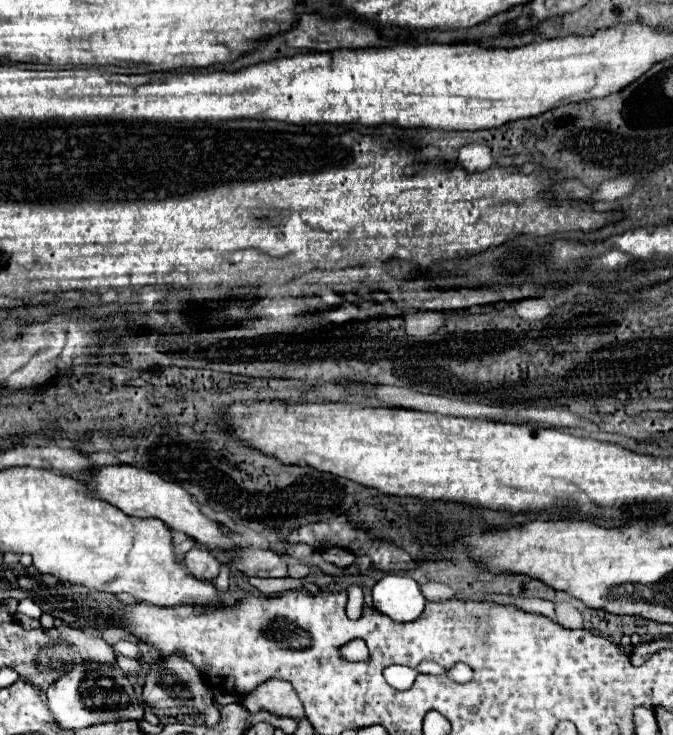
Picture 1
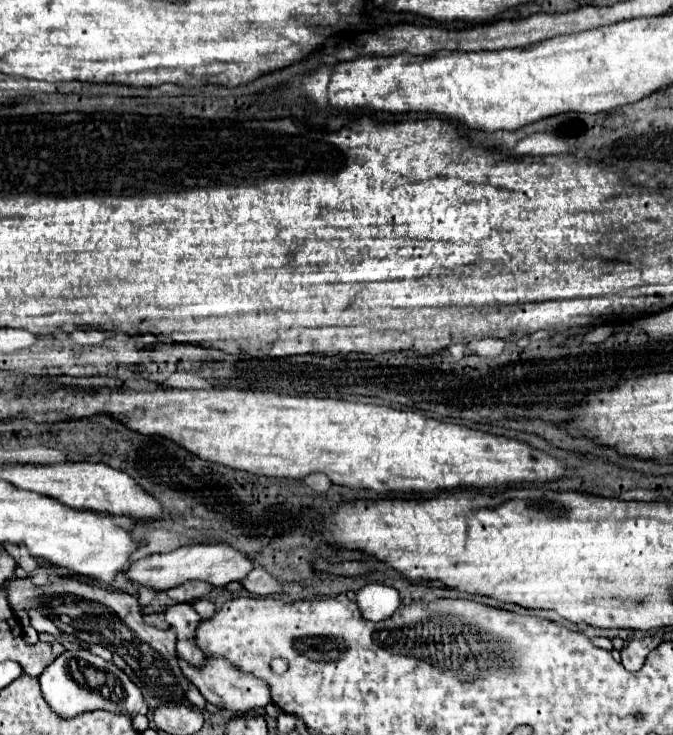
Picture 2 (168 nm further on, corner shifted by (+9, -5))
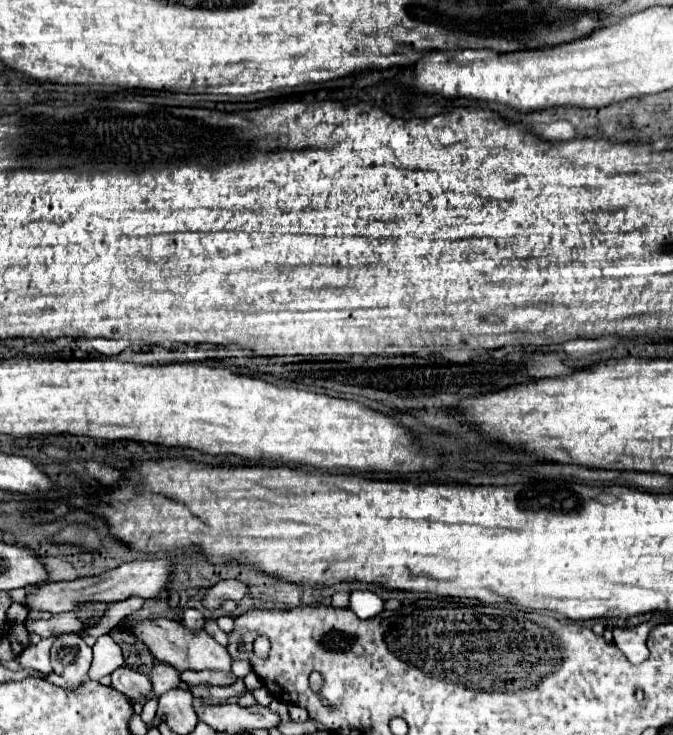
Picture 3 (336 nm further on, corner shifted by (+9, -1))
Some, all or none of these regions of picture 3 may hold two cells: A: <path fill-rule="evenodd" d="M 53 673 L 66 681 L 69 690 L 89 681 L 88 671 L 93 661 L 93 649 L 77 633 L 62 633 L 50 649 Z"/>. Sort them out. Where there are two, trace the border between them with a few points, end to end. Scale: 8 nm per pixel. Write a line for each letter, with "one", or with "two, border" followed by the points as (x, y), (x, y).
A: one

